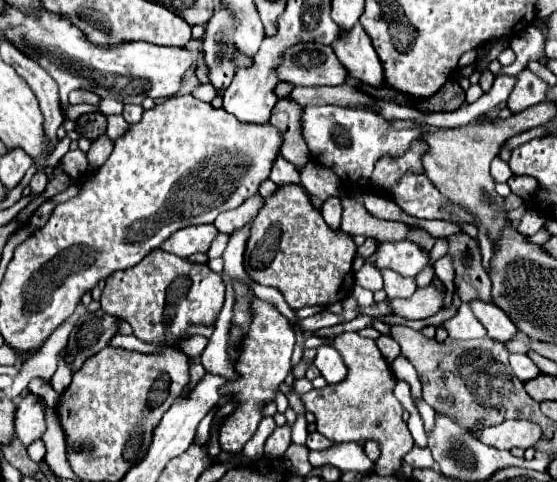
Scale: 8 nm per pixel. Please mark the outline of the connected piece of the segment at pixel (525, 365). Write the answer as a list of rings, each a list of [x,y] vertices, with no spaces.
[[[512,353],[510,355],[510,367],[514,371],[514,375],[520,379],[520,381],[528,381],[528,379],[534,379],[540,369],[526,357],[526,355],[520,355],[520,353]]]

